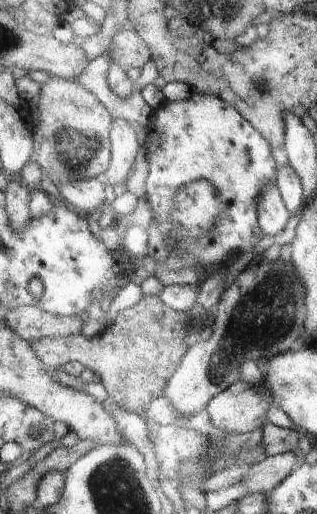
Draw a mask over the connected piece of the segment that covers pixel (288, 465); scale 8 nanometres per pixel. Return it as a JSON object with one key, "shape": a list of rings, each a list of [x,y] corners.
{"shape":[[[295,451],[266,456],[252,466],[250,473],[242,481],[248,484],[250,492],[264,492],[270,495],[299,467],[297,462],[299,458]]]}

